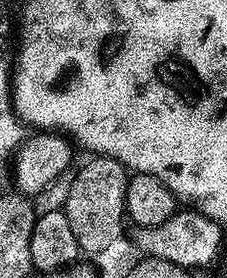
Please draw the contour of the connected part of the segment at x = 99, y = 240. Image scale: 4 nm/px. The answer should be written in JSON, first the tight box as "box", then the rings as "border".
{"box":[62,155,128,254],"border":[[[92,155],[90,159],[83,169],[80,167],[76,171],[73,190],[69,190],[69,202],[65,202],[62,211],[69,218],[77,246],[83,254],[94,254],[123,238],[123,224],[127,215],[128,169],[108,156]]]}

